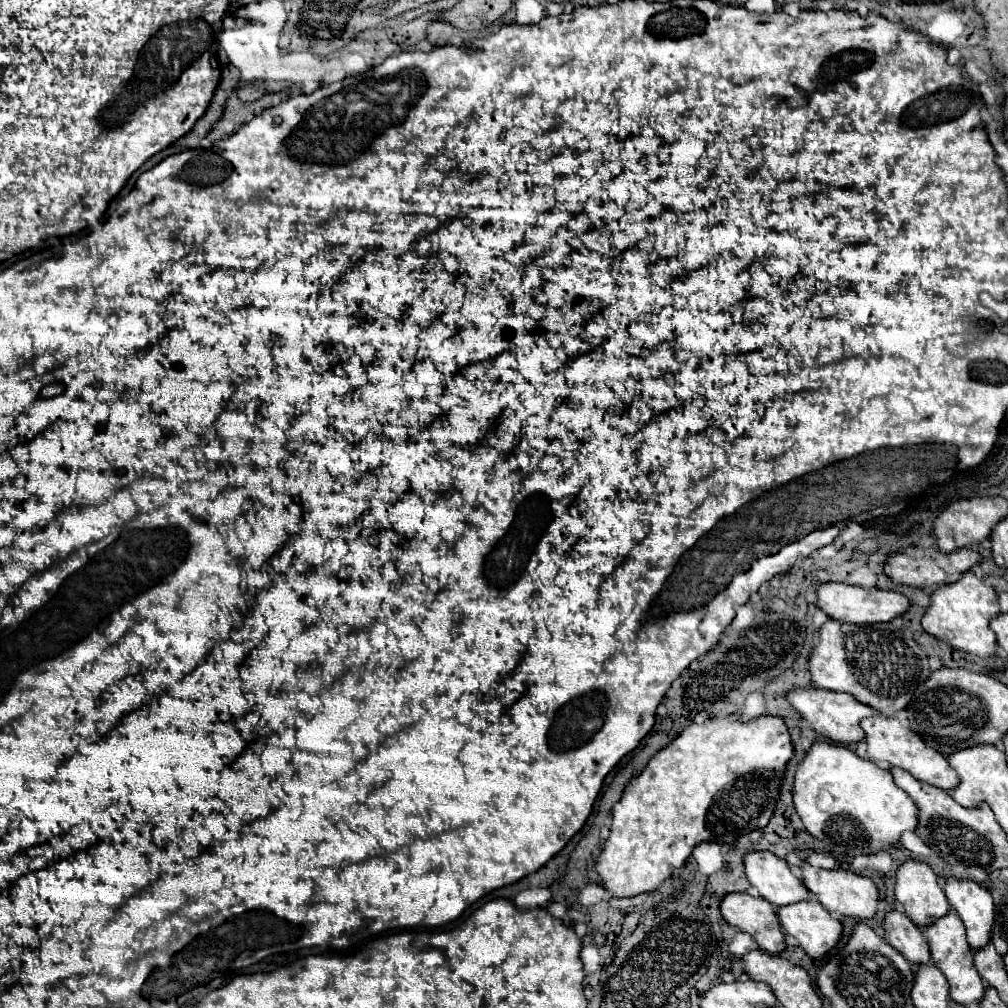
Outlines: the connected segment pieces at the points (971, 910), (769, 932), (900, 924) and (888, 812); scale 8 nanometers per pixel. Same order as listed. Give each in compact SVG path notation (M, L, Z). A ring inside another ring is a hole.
M945 879L945 895L949 905L959 913L967 929L967 941L973 949L983 947L991 939L995 905L991 893L971 879Z
M727 893L719 909L729 925L749 933L763 951L779 955L785 949L775 907L763 897L751 897L749 893Z
M891 909L883 919L883 937L911 963L927 963L929 947L925 935L917 925L899 909Z
M815 741L797 763L791 793L805 829L821 841L831 841L829 845L839 847L849 857L887 851L899 843L903 831L917 827L913 799L893 783L887 769L827 741Z

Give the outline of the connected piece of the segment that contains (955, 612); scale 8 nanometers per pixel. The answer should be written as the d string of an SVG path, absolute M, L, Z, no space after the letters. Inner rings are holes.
M965 571L957 583L945 583L931 593L931 605L921 619L921 625L927 633L949 643L953 649L989 657L995 653L995 635L989 629L989 619L999 613L995 589L985 585L973 571Z

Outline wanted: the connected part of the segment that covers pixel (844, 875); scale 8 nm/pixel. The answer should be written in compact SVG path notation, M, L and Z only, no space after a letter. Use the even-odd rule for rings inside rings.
M809 863L801 865L801 881L809 889L811 897L817 899L829 913L835 911L839 915L847 915L853 919L869 919L877 911L877 887L873 885L871 879L859 877L851 871L845 869L823 869L823 867L813 867Z

